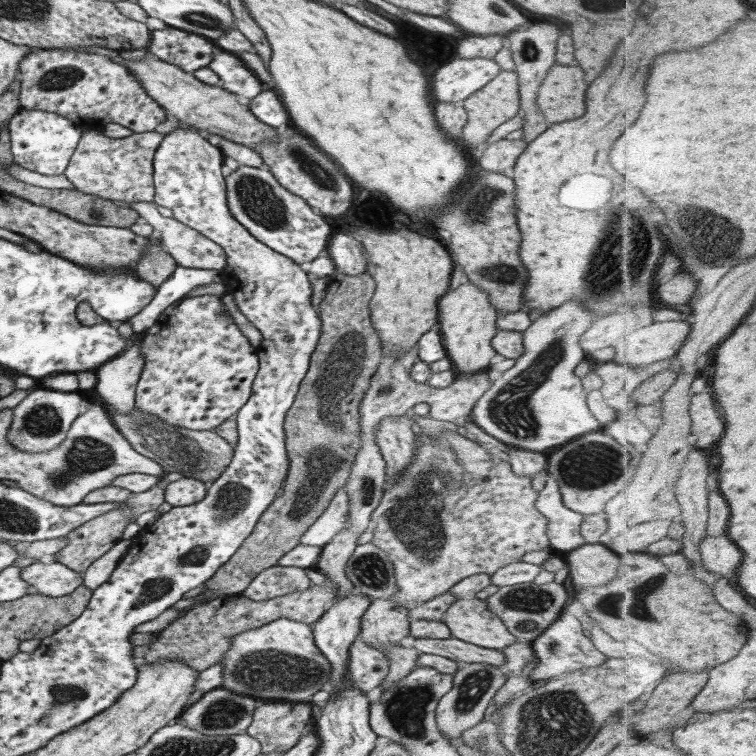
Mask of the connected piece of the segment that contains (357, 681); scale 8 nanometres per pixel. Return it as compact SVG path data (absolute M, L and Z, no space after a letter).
M357 638L349 648L347 679L357 689L367 693L381 686L389 673L389 659L379 650Z

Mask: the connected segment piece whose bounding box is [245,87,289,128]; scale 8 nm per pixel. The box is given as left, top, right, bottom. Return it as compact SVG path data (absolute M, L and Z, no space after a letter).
M266 87L258 97L245 102L252 114L263 123L274 128L278 128L282 124L288 125L288 111L274 89Z

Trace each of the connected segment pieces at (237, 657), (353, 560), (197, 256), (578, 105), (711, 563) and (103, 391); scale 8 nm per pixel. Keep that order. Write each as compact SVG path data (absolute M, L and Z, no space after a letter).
M279 618L260 628L237 634L220 663L223 664L224 679L221 686L232 692L254 697L259 703L306 702L318 690L328 688L332 674L331 662L316 646L312 625L287 618Z
M373 542L357 545L346 566L346 576L368 600L393 598L399 592L392 562Z
M130 202L130 206L147 222L153 233L157 233L162 245L174 257L177 265L208 270L223 270L227 267L227 254L219 244L198 231L186 227L174 217L160 215L154 202Z
M552 66L538 90L536 104L548 124L574 120L584 114L584 70L574 66Z
M709 534L701 542L701 551L705 567L711 573L722 575L724 580L739 576L744 552L728 534L717 537Z
M141 335L122 354L115 356L94 371L97 376L96 392L117 412L129 414L135 409L135 390L144 359L141 356Z

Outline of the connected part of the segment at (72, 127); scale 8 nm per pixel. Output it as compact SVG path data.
M20 108L8 123L13 162L46 176L64 175L78 146L82 129L54 112Z

